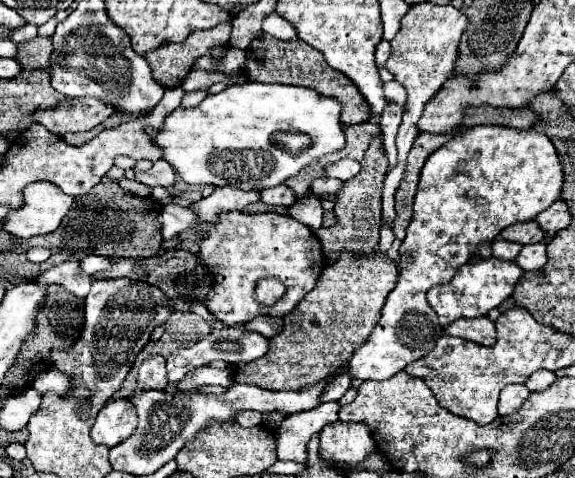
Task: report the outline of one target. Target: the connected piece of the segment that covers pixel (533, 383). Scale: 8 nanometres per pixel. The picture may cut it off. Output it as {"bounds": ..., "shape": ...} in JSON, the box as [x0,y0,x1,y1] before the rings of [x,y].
{"bounds":[525,371,557,391],"shape":[[[537,371],[537,373],[533,373],[533,375],[529,377],[529,381],[525,383],[525,387],[531,389],[531,391],[543,391],[543,389],[547,389],[555,379],[557,379],[557,377],[555,377],[553,371]]]}

